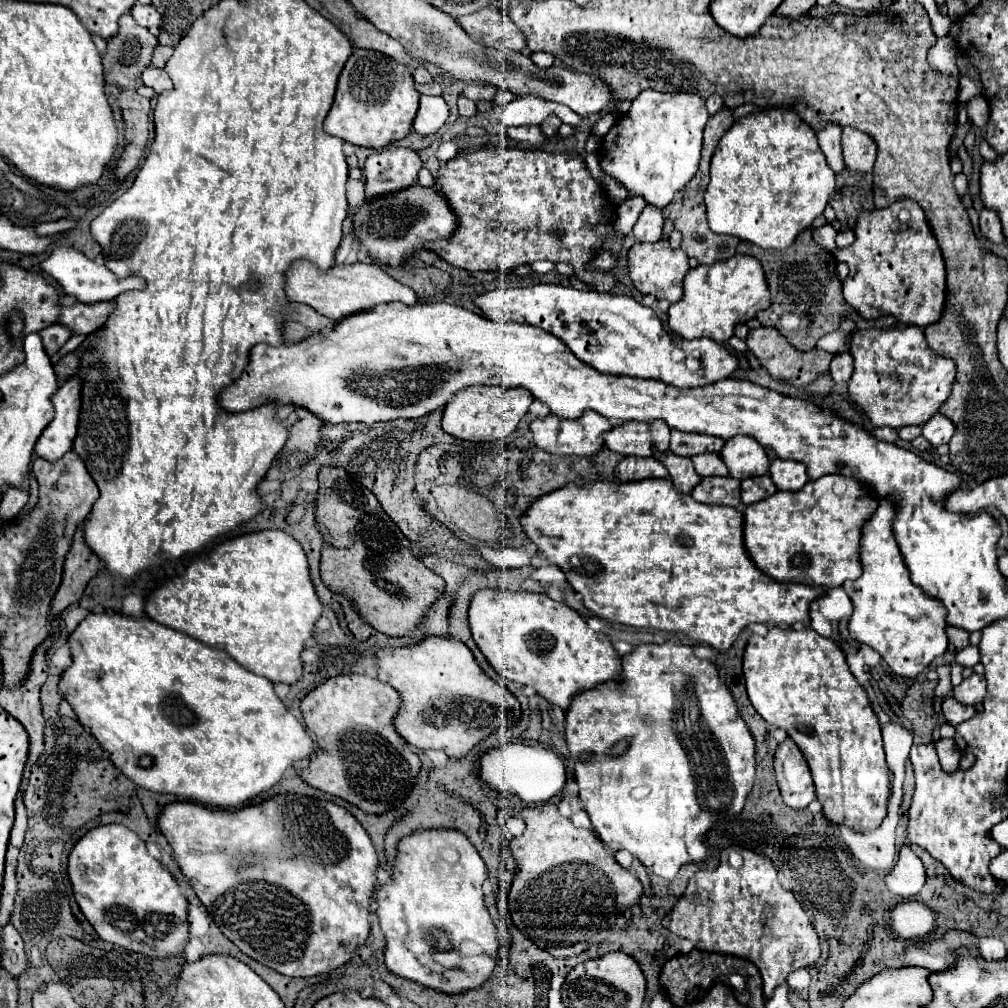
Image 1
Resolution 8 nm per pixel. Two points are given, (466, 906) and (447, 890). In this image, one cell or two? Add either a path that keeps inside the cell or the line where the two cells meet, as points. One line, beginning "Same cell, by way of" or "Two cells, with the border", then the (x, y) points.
Same cell, by way of (457, 897)

